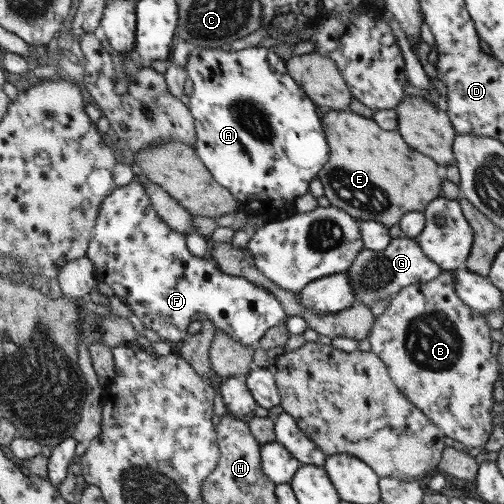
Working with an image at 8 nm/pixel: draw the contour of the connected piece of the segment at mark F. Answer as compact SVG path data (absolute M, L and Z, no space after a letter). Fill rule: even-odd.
M135 180L131 184L122 187L118 186L113 191L113 194L109 195L103 202L102 211L99 214L98 223L94 231L94 239L91 240L86 256L91 258L93 265L96 267L96 280L98 282L111 284L111 288L115 290L116 295L120 297L130 310L143 322L145 332L160 340L166 339L181 345L187 341L187 330L189 330L189 326L191 326L195 320L201 321L205 320L205 318L209 318L217 328L229 332L235 341L241 342L243 345L258 346L270 328L277 326L279 323L286 322L287 318L289 318L289 314L287 314L286 308L283 308L283 302L279 300L273 292L269 292L267 288L263 288L263 286L259 286L259 284L255 284L255 282L251 282L245 278L227 275L218 268L216 263L213 264L213 262L209 262L210 260L204 257L194 256L191 254L189 246L187 246L185 237L186 236L181 232L171 229L170 226L158 216L145 186L138 180Z

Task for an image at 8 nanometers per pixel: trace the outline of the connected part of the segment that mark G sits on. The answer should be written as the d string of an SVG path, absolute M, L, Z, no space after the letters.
M399 236L392 239L383 251L369 251L363 248L355 256L354 263L345 272L350 277L356 302L370 307L379 299L393 296L399 292L401 287L434 280L441 273L441 270L423 255L423 251L414 239Z

